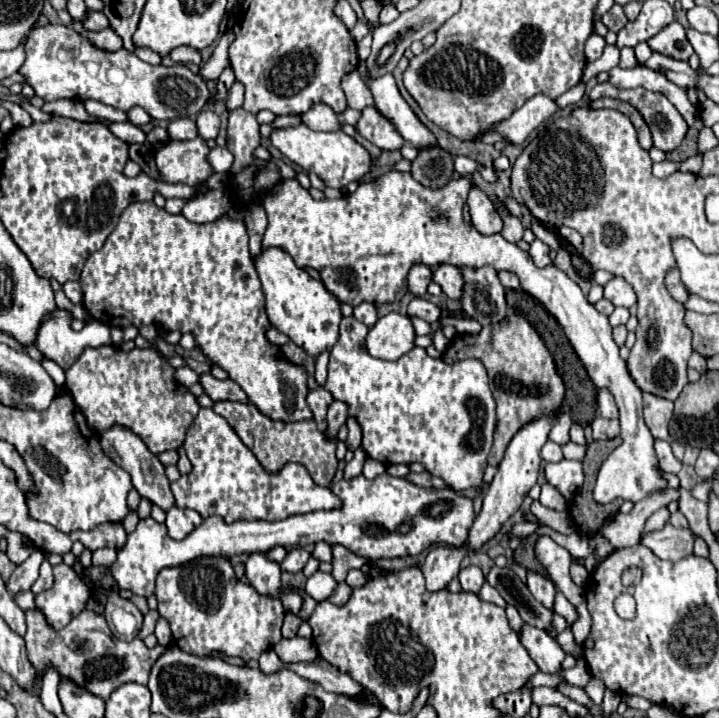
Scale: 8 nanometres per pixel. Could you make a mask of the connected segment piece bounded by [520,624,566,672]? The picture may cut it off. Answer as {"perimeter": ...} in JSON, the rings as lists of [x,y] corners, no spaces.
{"perimeter":[[[522,624],[520,640],[522,640],[524,648],[528,650],[530,658],[538,664],[538,668],[542,672],[558,672],[560,670],[560,664],[566,654],[556,644],[556,640],[552,636],[548,636],[548,632],[532,628],[530,624]]]}

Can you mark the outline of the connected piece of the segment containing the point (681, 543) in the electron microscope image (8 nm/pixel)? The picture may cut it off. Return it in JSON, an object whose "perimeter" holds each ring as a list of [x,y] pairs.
{"perimeter":[[[666,524],[664,530],[646,534],[640,544],[648,546],[662,560],[680,560],[692,554],[694,534],[690,528],[674,528]]]}

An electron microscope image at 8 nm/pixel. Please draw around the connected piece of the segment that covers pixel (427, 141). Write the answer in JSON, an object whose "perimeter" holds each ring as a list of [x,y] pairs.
{"perimeter":[[[360,62],[358,66],[360,74],[366,78],[372,94],[374,94],[374,106],[380,110],[380,114],[384,114],[402,134],[402,138],[406,142],[410,142],[416,148],[424,148],[424,146],[432,146],[436,144],[434,134],[418,120],[418,116],[412,112],[412,108],[406,104],[406,100],[400,96],[396,80],[392,74],[386,74],[382,78],[370,80],[364,68],[364,62]]]}

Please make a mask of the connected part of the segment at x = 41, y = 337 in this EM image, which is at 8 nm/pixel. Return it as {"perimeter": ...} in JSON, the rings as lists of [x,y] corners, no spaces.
{"perimeter":[[[56,308],[44,316],[36,336],[36,348],[52,358],[60,368],[68,368],[88,346],[96,348],[102,344],[112,344],[110,330],[98,320],[86,324],[80,332],[74,332],[70,322],[70,312]]]}

